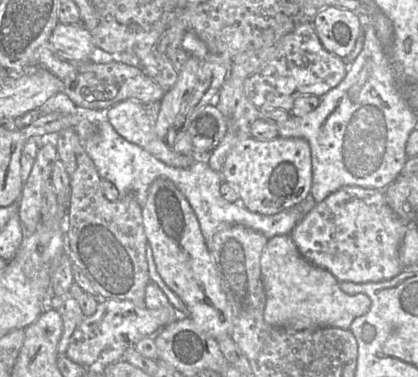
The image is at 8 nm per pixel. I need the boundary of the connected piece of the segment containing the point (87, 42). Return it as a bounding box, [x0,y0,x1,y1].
[49,23,95,62]

